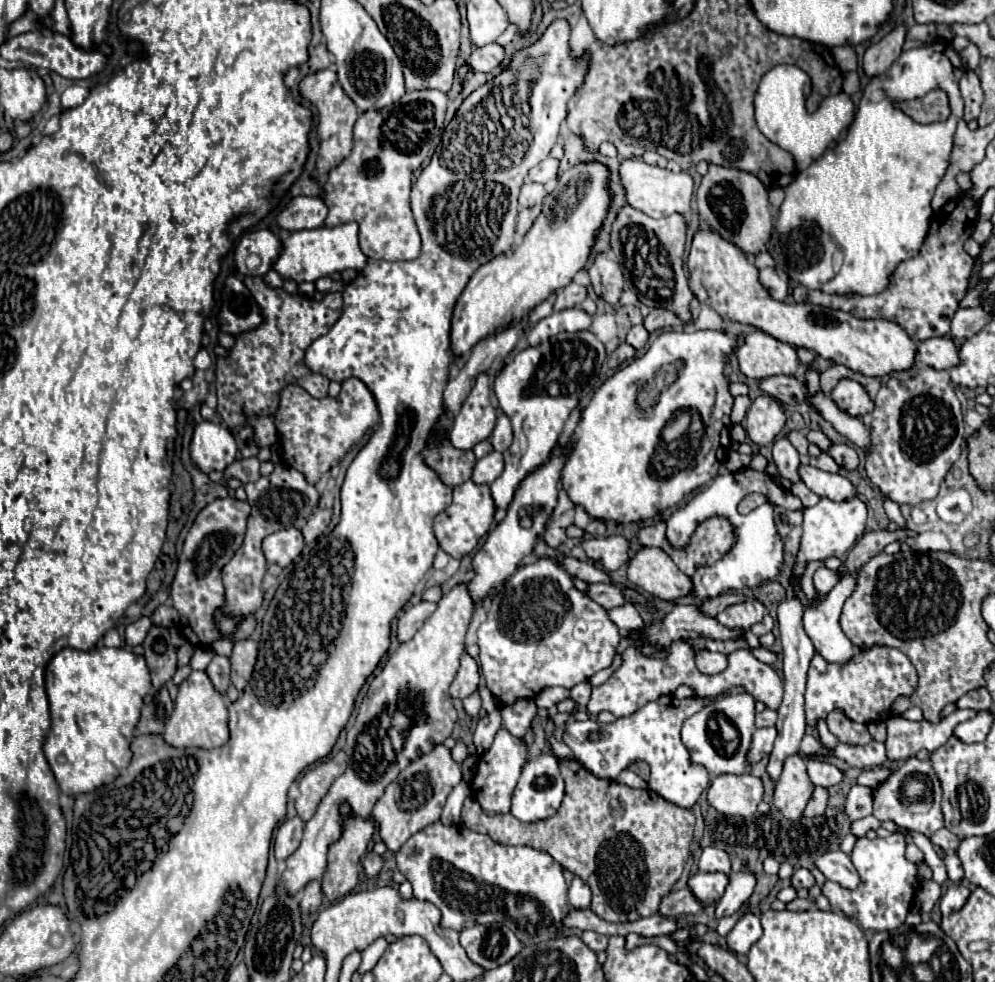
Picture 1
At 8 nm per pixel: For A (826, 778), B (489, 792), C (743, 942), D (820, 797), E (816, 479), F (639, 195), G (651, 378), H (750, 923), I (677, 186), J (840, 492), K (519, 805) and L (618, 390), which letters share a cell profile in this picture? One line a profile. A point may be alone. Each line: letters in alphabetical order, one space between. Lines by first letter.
A
B
C H
D
E J
F I
G L
K

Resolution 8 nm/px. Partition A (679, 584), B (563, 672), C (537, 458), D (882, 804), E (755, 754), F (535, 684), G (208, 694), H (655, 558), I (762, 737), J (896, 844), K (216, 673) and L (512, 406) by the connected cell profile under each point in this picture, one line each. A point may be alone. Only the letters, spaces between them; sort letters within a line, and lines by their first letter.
A H
B F
C L
D
E I
G
J
K

